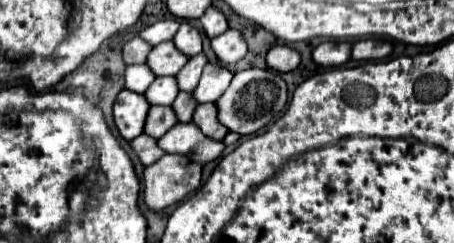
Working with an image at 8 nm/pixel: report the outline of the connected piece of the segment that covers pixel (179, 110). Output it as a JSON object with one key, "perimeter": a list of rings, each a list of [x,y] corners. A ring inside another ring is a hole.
{"perimeter":[[[179,92],[179,96],[173,102],[173,112],[177,116],[177,122],[191,122],[193,110],[197,108],[197,102],[193,100],[193,96],[189,92]]]}

